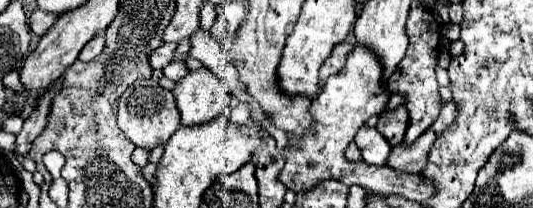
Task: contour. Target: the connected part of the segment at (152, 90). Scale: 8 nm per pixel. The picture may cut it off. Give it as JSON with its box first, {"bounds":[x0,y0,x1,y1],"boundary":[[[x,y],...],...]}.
{"bounds":[118,80,180,148],"boundary":[[[136,80],[120,98],[118,106],[118,126],[128,136],[128,140],[142,148],[154,148],[158,144],[166,144],[170,134],[180,128],[180,112],[176,108],[174,94],[162,88],[156,80]]]}

